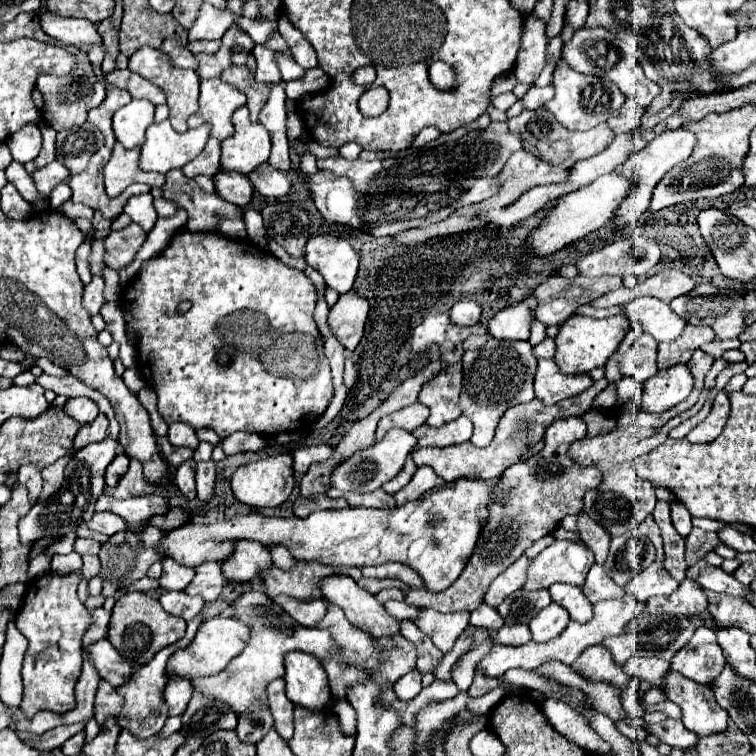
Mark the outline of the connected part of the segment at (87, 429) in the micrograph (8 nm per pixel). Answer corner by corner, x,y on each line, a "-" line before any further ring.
98,415
92,423
86,423
80,427
80,431
76,433
74,437
74,451
90,445
90,443
98,443
106,437
106,431
108,431
108,419
106,415

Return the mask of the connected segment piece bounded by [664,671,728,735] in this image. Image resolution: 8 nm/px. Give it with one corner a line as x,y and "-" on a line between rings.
672,673
664,679
668,685
668,699
682,709
682,723
696,735
714,735
726,729
728,713
716,703
710,685
696,685

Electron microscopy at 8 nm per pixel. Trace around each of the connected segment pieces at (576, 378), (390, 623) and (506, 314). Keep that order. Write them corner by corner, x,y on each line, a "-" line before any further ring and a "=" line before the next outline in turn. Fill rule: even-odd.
538,359
538,373
534,379
536,397
546,405
574,397
592,385
590,375
564,375
554,359
=
328,575
320,581
322,597
334,605
338,605
348,621
360,631
382,637
394,635
400,631
400,621
394,619
372,593
358,587
352,577
344,575
=
528,295
524,301
500,309
488,323
488,333
496,339
528,339
532,307
536,307
534,295

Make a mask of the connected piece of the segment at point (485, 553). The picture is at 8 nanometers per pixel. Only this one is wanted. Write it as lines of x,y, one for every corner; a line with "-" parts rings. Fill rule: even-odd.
566,417
554,421
546,429
544,449
520,463
508,467
500,483
496,485
494,499
488,505
488,521
484,523
474,553
470,555
462,575
444,591
432,593
424,589
410,589
406,595
406,603
414,607
432,607
440,613
454,611
472,611
484,599
490,583
516,559
524,555
524,551
544,537
552,533
566,515
578,515
582,511
582,497
588,489
594,489
602,481
602,473
596,467
580,467
572,463
566,455
570,443
582,439
586,435
586,423
580,417

